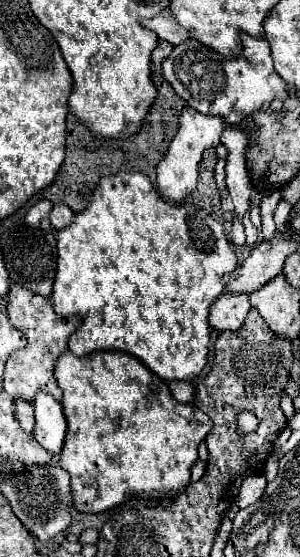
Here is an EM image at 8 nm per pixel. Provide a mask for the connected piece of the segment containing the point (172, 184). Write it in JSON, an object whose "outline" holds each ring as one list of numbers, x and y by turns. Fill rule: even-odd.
{"outline":[[189,107,183,109,183,113,179,117,179,131,177,131,175,139,171,141,165,157,157,165,157,185,159,185,159,193,165,199,183,201,183,199,187,199,187,195,191,195,191,191,197,187,199,161,201,161,203,151,217,147,221,143,221,135,225,129,229,129,229,125,227,125,227,121,221,121,221,117,209,117,209,115,197,113,195,109,189,109]]}

